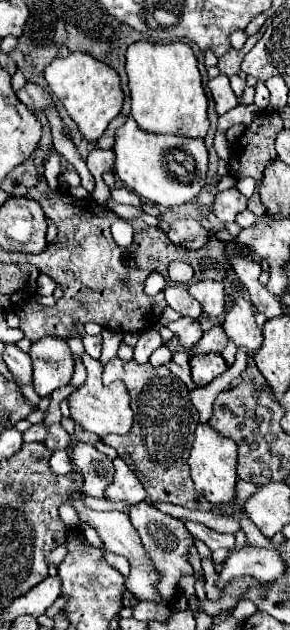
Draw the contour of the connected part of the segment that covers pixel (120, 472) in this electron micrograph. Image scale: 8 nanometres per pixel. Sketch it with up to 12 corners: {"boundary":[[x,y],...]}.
{"boundary":[[119,457],[105,497],[141,503],[147,493]]}

